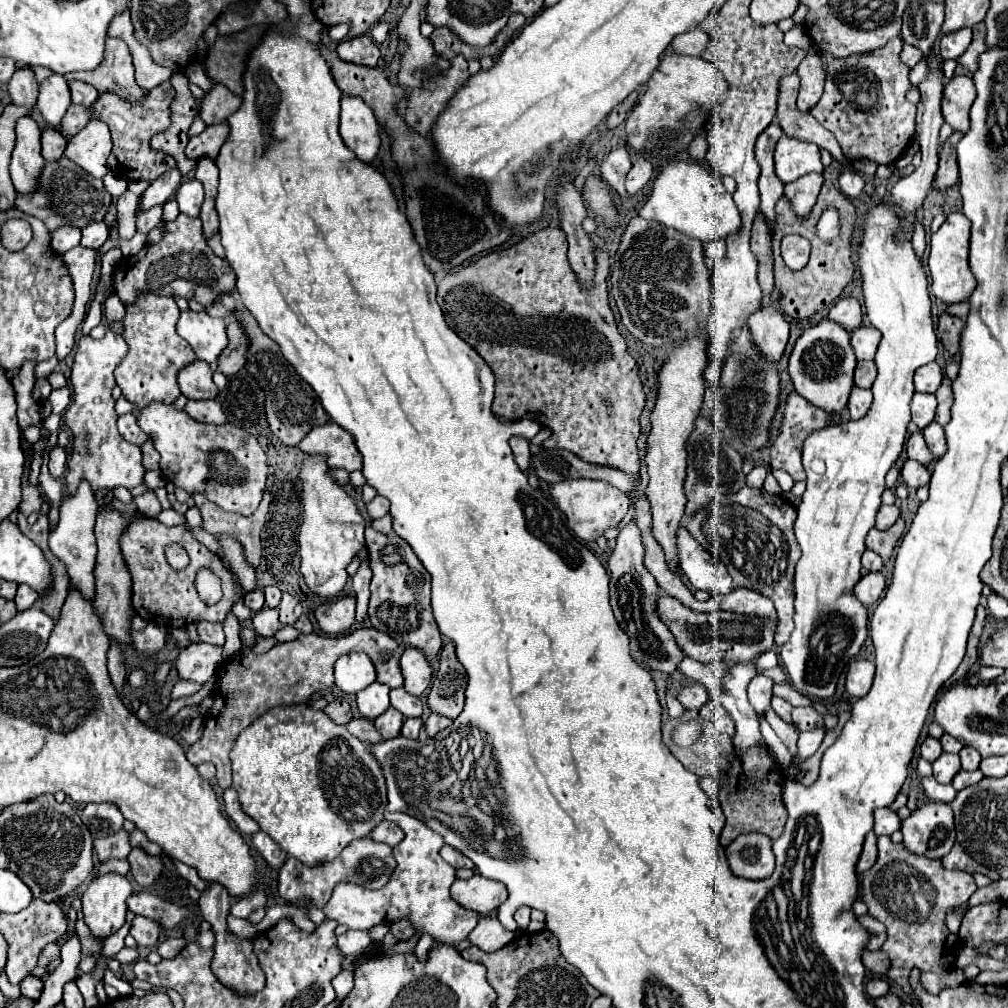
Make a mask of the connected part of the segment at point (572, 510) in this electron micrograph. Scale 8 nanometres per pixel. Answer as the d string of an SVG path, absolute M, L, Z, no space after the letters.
M567 479L561 483L549 483L549 491L557 507L565 513L567 525L583 541L597 541L607 527L617 527L629 509L629 499L615 485L593 479Z

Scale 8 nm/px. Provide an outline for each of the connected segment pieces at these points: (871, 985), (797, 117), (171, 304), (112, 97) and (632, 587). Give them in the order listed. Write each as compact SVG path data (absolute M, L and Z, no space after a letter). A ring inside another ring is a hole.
M871 977L865 985L865 991L871 999L877 999L877 997L883 997L887 991L889 991L889 983L881 977Z
M789 73L781 77L781 89L779 89L779 101L777 101L777 119L781 129L789 137L811 141L821 149L827 149L841 167L849 167L849 159L843 155L833 133L821 127L809 113L801 113L797 109L795 103L797 103L799 81L801 79L797 77L797 73Z
M150 292L141 293L136 302L126 307L123 319L123 339L129 345L127 355L115 369L115 381L123 391L123 397L141 409L151 401L173 403L177 399L179 385L177 373L183 365L195 361L191 345L177 335L175 325L179 319L179 307L171 297L161 297Z
M169 81L153 87L147 91L145 99L141 101L125 101L123 97L117 97L115 93L101 93L99 95L99 109L95 107L83 107L83 105L71 105L61 121L63 125L63 133L67 137L73 137L75 133L79 133L91 117L99 117L99 121L105 121L109 125L111 131L111 139L113 139L113 159L117 161L115 169L121 169L125 173L137 173L137 181L155 181L157 177L161 177L165 173L165 169L173 169L175 167L175 159L171 155L165 155L161 151L153 151L149 147L149 139L159 133L165 131L171 123L169 119L169 105L175 97L175 89L171 87Z
M631 521L617 537L617 545L613 553L609 555L609 571L611 571L611 583L609 583L609 595L611 595L611 609L615 613L615 619L619 627L629 635L631 639L631 657L647 669L663 671L671 675L679 661L683 659L681 649L675 643L675 637L669 633L669 629L659 621L655 613L655 601L659 597L659 587L653 579L653 575L643 565L643 543L639 529Z

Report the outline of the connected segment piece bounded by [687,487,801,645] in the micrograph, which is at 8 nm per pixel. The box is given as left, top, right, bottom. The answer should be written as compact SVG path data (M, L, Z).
M743 487L735 495L719 497L709 503L687 525L693 537L707 551L719 555L737 587L757 591L775 603L779 615L775 645L783 645L793 631L793 575L801 557L801 549L793 533L795 519L797 509L781 495Z

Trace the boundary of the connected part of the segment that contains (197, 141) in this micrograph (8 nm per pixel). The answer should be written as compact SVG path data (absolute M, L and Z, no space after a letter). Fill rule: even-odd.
M219 123L219 125L209 125L201 135L191 137L187 147L185 147L185 155L189 159L201 159L201 157L217 157L221 145L225 143L229 135L229 125L227 123Z

